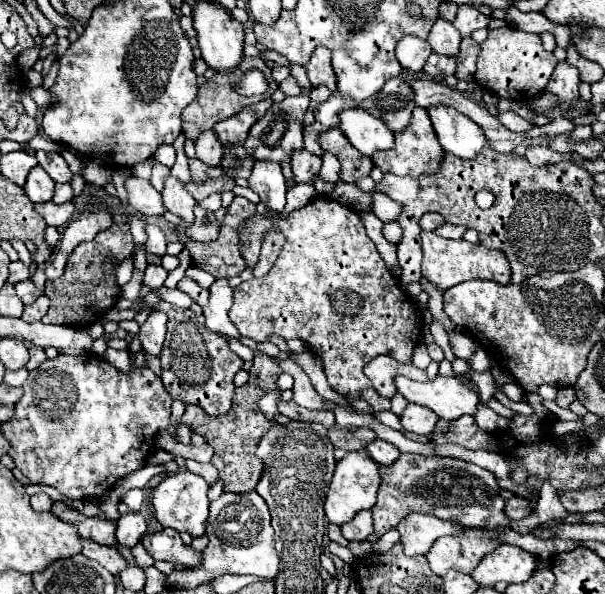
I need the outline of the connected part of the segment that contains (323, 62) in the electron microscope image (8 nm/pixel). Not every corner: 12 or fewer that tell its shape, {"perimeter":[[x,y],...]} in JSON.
{"perimeter":[[320,45],[306,63],[312,87],[336,91],[332,51]]}

